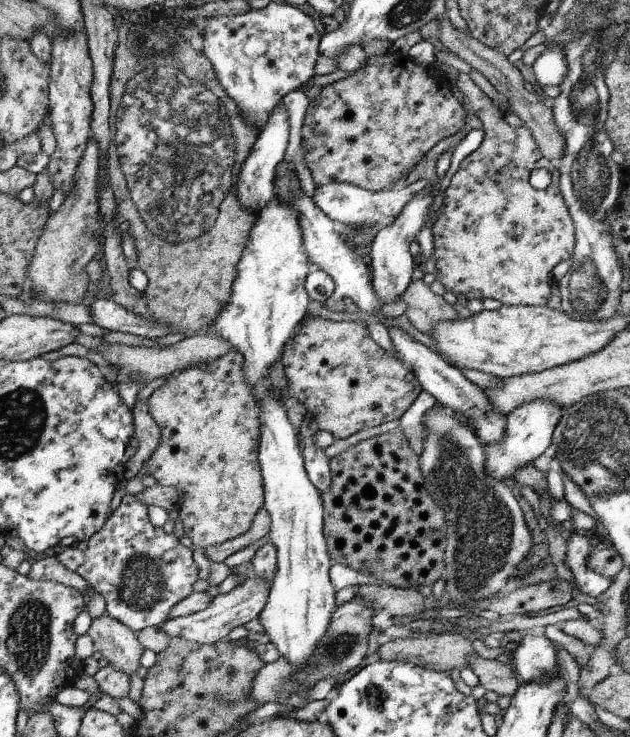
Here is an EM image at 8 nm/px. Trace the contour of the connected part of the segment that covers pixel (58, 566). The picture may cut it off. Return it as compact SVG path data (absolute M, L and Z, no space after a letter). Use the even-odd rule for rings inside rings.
M55 555L31 562L29 571L25 576L29 578L29 580L58 582L59 584L63 584L63 586L77 590L79 594L85 594L85 592L93 594L91 586L89 586L81 576L67 570L67 567L63 566L63 564L55 558Z

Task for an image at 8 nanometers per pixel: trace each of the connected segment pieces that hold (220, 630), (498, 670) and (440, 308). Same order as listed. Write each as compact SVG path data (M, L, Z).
M249 576L240 586L236 586L226 594L216 595L212 598L209 606L189 616L171 618L160 624L160 629L170 638L183 638L187 641L201 645L210 645L214 642L224 640L229 631L235 626L244 625L249 620L257 618L261 608L267 600L269 580L253 578Z
M476 654L467 660L467 667L477 676L479 685L497 696L511 696L518 686L519 679L511 665L483 659Z
M421 279L410 280L401 299L405 302L404 313L409 324L423 334L429 334L437 322L455 322L459 318L454 308L441 295L433 294Z

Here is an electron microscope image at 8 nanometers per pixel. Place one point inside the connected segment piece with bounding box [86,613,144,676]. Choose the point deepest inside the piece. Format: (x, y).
(116, 643)

